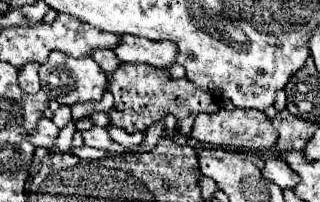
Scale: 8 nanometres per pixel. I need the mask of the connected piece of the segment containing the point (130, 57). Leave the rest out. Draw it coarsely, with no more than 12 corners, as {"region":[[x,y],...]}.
{"region":[[122,35],[112,51],[122,63],[160,69],[176,63],[178,47]]}

